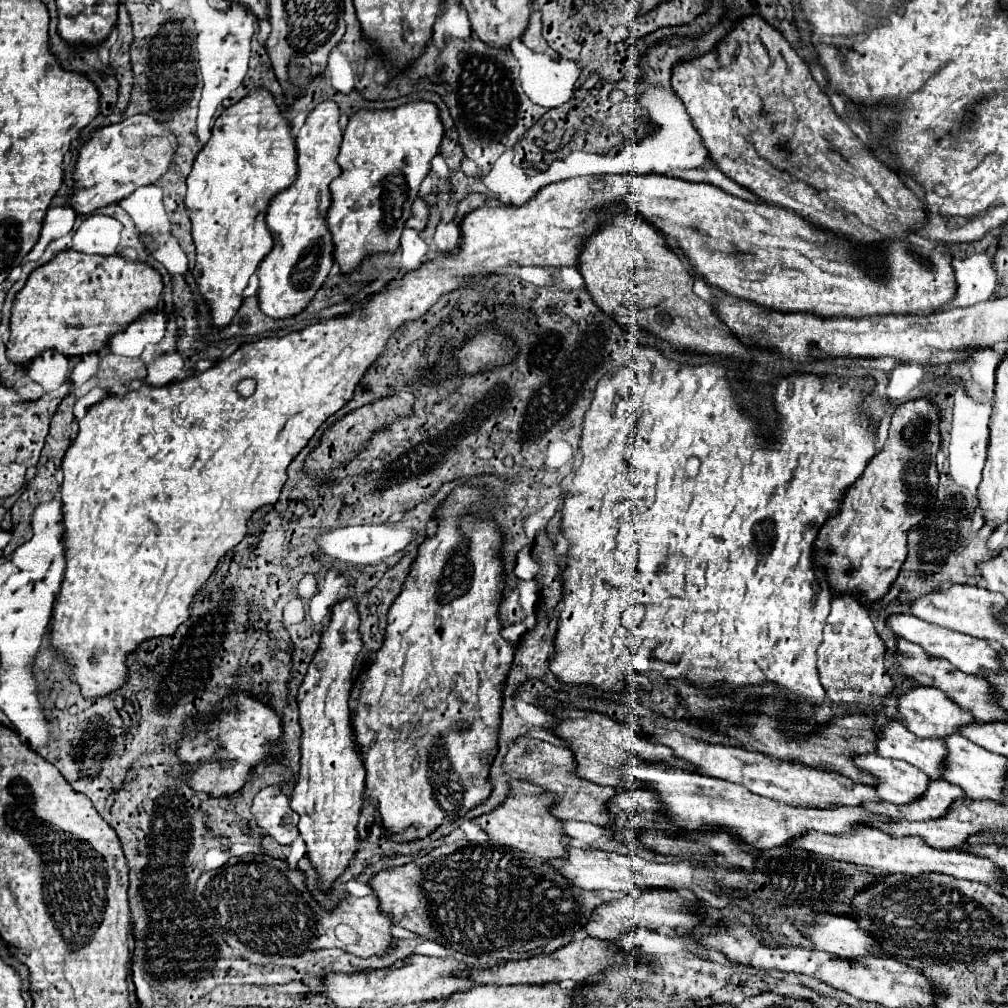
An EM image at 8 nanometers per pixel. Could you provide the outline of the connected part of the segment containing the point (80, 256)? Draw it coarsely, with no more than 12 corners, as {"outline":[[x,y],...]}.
{"outline":[[58,252],[12,302],[8,358],[102,350],[160,302],[120,254]]}

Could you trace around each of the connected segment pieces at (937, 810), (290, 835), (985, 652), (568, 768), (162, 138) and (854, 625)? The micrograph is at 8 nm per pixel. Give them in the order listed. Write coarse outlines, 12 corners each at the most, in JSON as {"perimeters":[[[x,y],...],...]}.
{"perimeters":[[[930,780],[908,804],[862,802],[872,814],[906,820],[934,820],[946,814],[960,786]],[[282,790],[254,796],[258,826],[280,844],[298,836],[298,814]],[[892,614],[898,638],[920,644],[966,674],[1002,670],[980,638]],[[520,736],[508,774],[552,792],[550,814],[604,826],[616,790],[574,776],[564,746]],[[148,114],[82,146],[70,206],[120,202],[168,172],[178,138]],[[838,594],[818,648],[826,696],[880,704],[894,682],[880,636]]]}

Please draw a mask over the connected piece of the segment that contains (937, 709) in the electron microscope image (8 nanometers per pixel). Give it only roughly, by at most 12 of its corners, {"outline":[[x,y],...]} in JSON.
{"outline":[[938,688],[896,696],[906,728],[944,738],[974,718]]}

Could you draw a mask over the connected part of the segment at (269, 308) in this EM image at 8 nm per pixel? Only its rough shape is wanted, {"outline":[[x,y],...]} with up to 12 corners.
{"outline":[[340,108],[296,138],[298,178],[266,212],[260,310],[306,308],[334,264],[326,212],[340,174]]}

